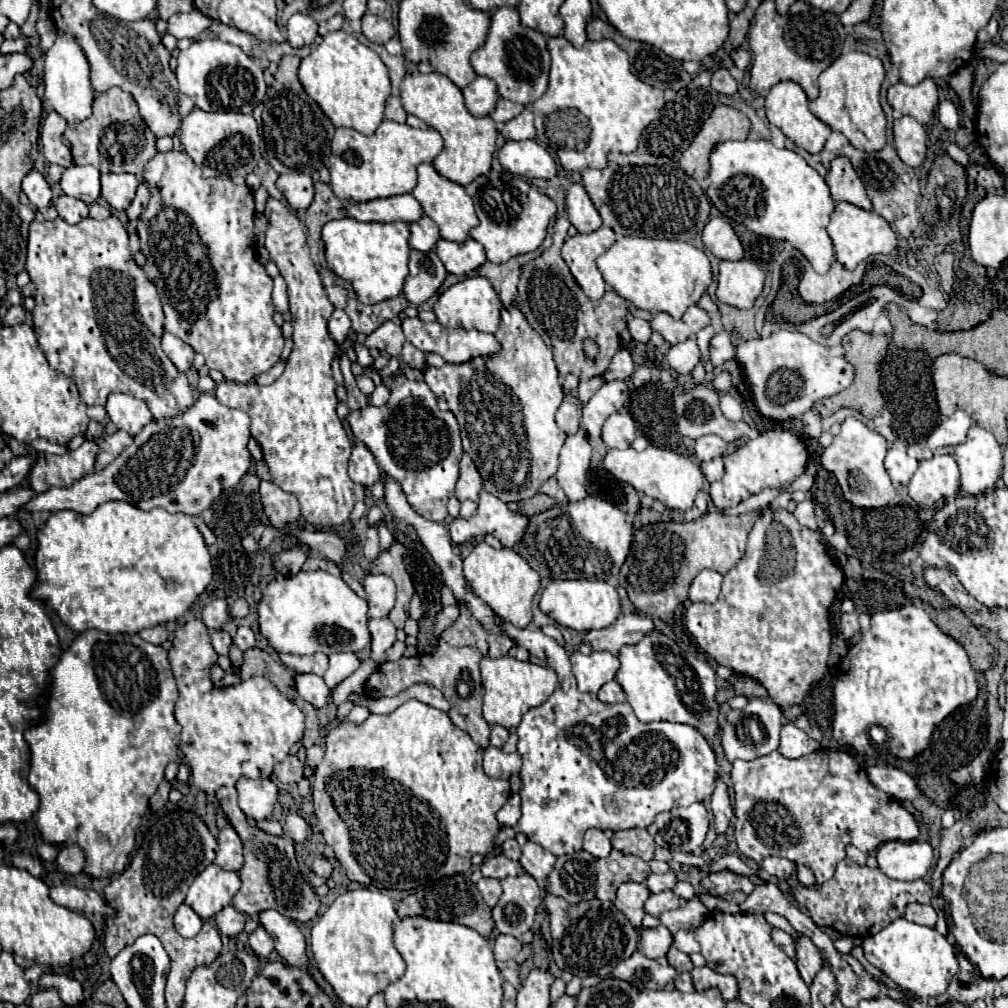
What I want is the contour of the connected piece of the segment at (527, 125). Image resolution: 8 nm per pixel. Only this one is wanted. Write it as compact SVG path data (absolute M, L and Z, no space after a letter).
M524 109L512 121L498 125L498 129L504 135L504 139L508 139L508 141L522 141L522 139L534 139L536 137L534 115L530 113L530 109Z

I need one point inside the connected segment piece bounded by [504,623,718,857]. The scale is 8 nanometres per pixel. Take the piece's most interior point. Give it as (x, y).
(587, 764)

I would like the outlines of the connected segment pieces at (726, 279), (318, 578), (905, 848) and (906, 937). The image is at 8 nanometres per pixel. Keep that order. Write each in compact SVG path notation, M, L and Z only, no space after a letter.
M720 261L716 297L738 309L750 309L762 293L766 273L754 261Z
M300 571L294 577L270 581L258 603L260 633L274 651L312 655L312 653L358 653L370 645L368 605L340 577L326 571Z
M888 841L876 851L878 867L890 877L900 881L922 879L932 867L934 853L928 841Z
M904 917L896 919L876 935L866 937L862 949L870 965L888 975L900 989L922 999L942 995L958 973L958 959L946 937L932 927L910 923Z

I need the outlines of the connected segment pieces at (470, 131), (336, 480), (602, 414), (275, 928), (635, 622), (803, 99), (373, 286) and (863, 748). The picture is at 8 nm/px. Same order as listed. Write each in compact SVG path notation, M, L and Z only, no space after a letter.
M412 73L404 77L400 85L400 97L406 113L416 115L418 119L428 123L432 129L436 129L442 135L444 149L432 163L442 177L466 187L476 177L490 171L492 155L496 151L496 137L498 137L496 125L490 117L484 119L472 117L464 105L462 91L448 77L440 73L428 73L428 75Z
M268 199L264 215L268 219L264 247L288 283L294 349L286 361L284 373L272 385L262 387L258 383L242 385L222 381L216 387L216 399L226 407L242 409L250 415L250 433L264 453L272 483L300 501L302 517L308 523L340 527L350 521L354 503L364 501L366 487L348 477L352 441L336 415L336 381L330 369L336 341L328 333L328 319L334 307L326 299L320 275L310 259L304 227L296 213L286 203Z
M624 381L604 383L582 409L582 413L584 413L582 427L586 429L588 437L598 439L608 415L616 413L626 401L628 401L628 387Z
M274 909L262 911L260 923L264 923L264 929L272 935L274 947L276 947L278 955L282 957L282 961L288 967L298 967L298 969L304 969L306 973L310 973L310 963L308 963L308 955L306 955L306 939L302 935L302 931L296 927L296 923L290 921L288 917L280 915Z
M632 613L632 615L620 615L616 623L606 629L588 631L584 635L584 641L588 641L596 651L608 651L614 657L618 657L620 647L636 645L644 639L644 635L652 631L656 631L656 625L650 617Z
M780 81L770 89L766 95L766 117L770 125L776 125L788 139L796 143L796 147L802 147L808 153L820 153L828 135L832 133L832 129L808 109L808 97L804 89L794 81Z
M344 217L338 221L330 221L322 229L322 239L326 245L326 263L328 267L342 277L344 281L350 281L358 301L360 303L380 303L388 297L402 295L404 289L404 277L408 277L408 257L412 247L408 245L408 223L362 223L352 217Z
M908 605L894 611L874 613L870 631L864 633L842 659L840 677L834 685L832 737L860 753L872 753L868 731L872 725L880 725L888 731L890 753L898 759L912 759L928 747L936 725L940 725L952 711L962 705L970 705L978 697L976 679L978 673L972 669L964 647L956 639L942 633L924 609Z

